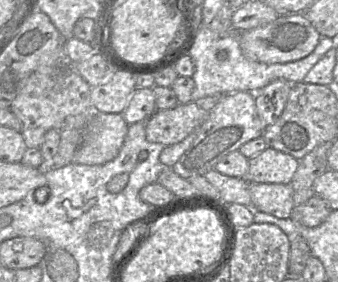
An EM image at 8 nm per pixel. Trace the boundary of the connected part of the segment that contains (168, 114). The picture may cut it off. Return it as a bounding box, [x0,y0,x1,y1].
[145,102,204,146]

